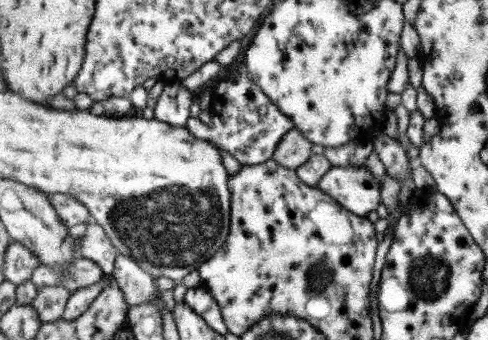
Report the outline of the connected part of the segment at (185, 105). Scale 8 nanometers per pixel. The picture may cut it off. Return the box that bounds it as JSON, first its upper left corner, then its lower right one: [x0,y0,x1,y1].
[155,81,193,127]

